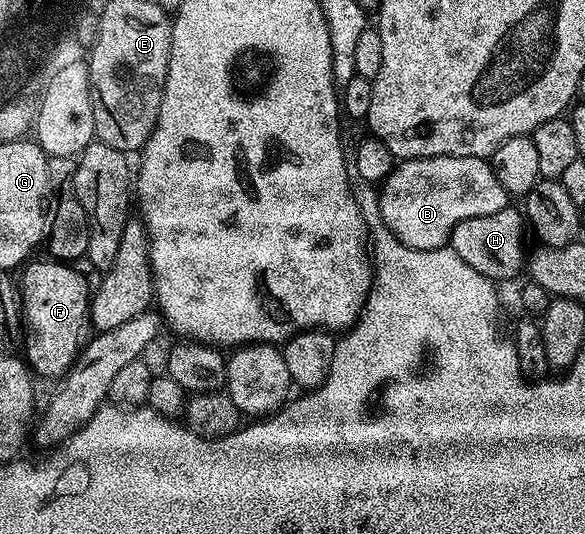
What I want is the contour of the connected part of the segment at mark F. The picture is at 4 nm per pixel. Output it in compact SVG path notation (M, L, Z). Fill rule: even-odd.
M52 258L34 259L24 265L19 276L19 299L23 313L23 328L27 335L23 340L23 356L30 369L41 378L61 378L72 368L83 347L81 335L85 332L85 324L90 323L89 306L91 303L91 284L85 281L81 272L76 272L74 265Z

